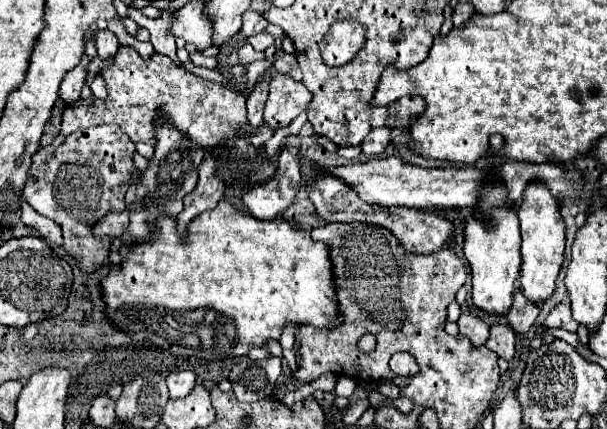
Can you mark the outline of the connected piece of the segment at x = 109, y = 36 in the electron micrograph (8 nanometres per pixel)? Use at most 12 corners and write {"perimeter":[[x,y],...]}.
{"perimeter":[[95,31],[99,59],[113,57],[119,49],[113,31]]}

